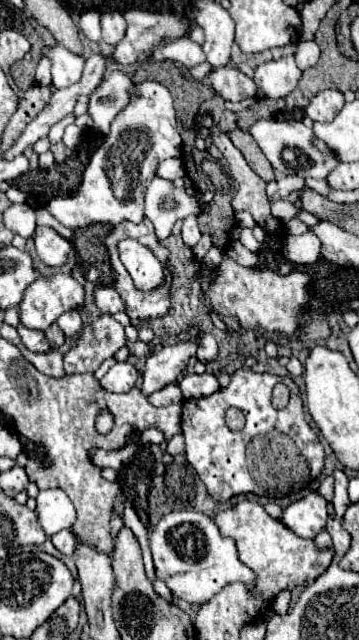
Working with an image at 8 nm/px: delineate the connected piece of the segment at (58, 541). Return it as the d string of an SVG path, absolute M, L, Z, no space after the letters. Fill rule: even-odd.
M69 528L69 530L61 530L61 532L53 534L53 536L51 536L51 542L53 542L53 546L55 546L61 554L65 554L65 556L73 556L77 538L75 538L73 530Z

